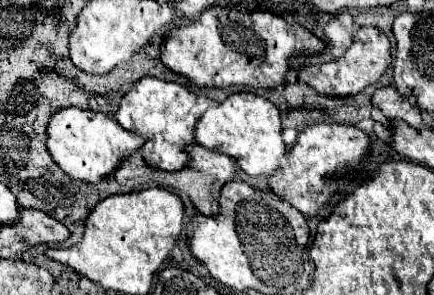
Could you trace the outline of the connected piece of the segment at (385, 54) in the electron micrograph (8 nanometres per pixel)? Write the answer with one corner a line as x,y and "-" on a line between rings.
365,26
359,28
354,36
354,42
347,50
347,54
335,62
329,64
315,64
315,66
305,66
301,68
301,78
307,80
311,88
315,88
319,94
325,96
351,96
367,86
373,86
375,82
381,80
381,76
387,72
391,66
393,56
391,56
391,42
389,38
375,26

